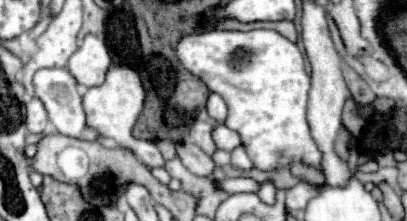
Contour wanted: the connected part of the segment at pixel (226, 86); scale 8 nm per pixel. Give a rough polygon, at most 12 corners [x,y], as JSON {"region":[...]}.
{"region":[[275,30],[185,36],[257,168],[319,168],[311,78]]}

